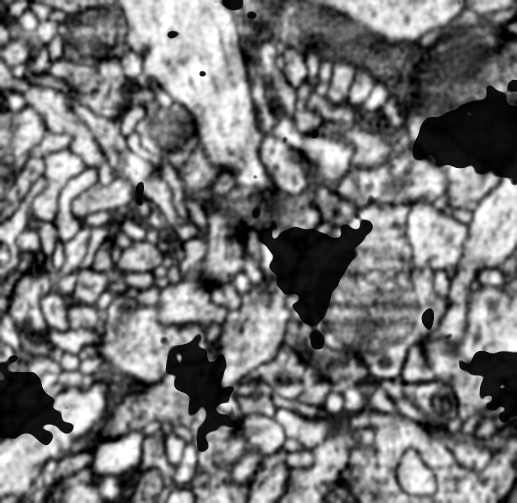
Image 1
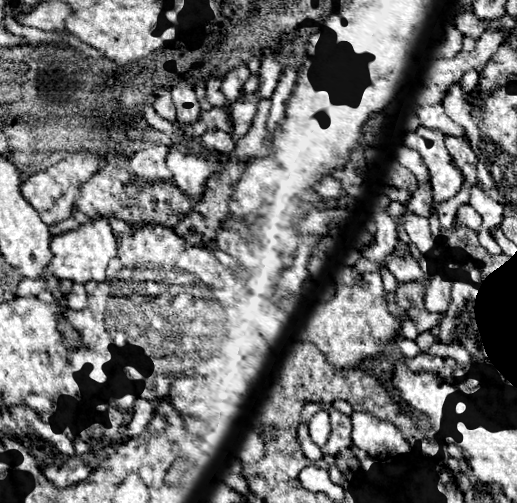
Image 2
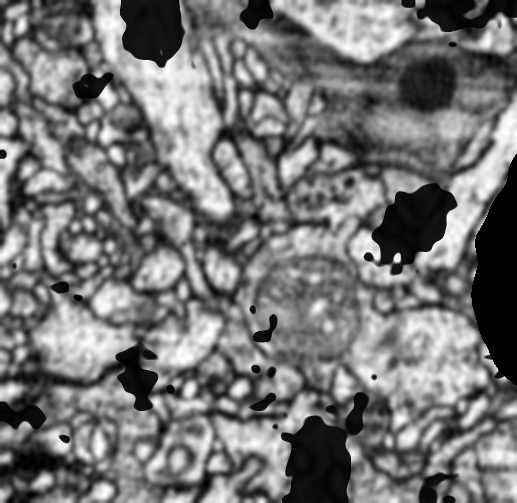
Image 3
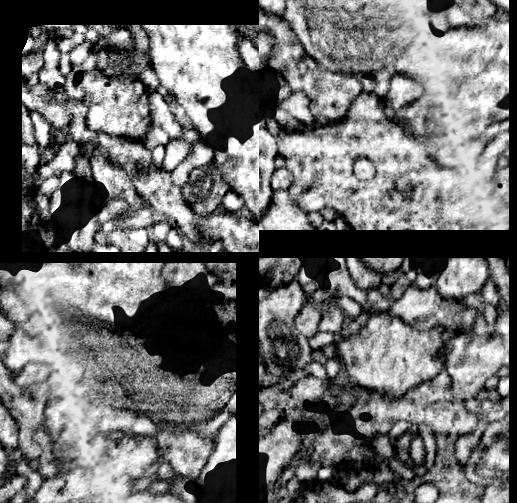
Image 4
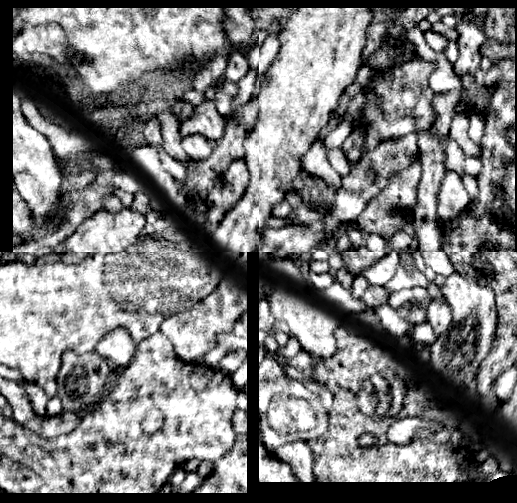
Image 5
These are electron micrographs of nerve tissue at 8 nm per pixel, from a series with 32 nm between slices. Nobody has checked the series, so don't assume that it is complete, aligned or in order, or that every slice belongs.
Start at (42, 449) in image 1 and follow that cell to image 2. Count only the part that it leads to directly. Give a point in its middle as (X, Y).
(502, 457)

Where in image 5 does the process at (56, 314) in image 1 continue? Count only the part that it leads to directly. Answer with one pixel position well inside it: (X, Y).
(441, 317)

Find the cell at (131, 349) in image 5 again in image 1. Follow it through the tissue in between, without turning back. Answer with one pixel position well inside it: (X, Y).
(414, 372)

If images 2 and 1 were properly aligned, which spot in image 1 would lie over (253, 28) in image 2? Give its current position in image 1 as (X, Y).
(278, 10)

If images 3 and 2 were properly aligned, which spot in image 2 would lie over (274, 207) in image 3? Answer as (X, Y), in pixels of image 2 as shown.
(204, 219)

